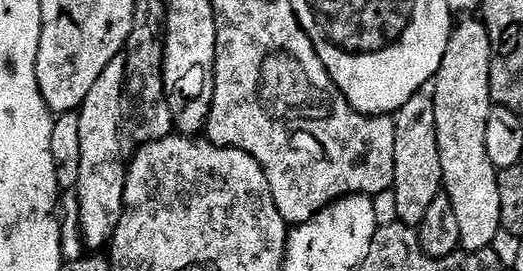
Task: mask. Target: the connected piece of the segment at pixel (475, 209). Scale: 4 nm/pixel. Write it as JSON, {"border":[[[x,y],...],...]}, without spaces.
{"border":[[[460,19],[455,22],[452,38],[446,47],[446,55],[442,59],[442,67],[436,73],[430,92],[434,99],[434,123],[438,131],[438,151],[442,155],[442,171],[444,172],[442,189],[447,193],[450,203],[454,203],[454,215],[458,215],[460,249],[464,253],[477,253],[480,249],[495,246],[496,236],[501,236],[502,199],[498,195],[498,171],[494,163],[490,163],[486,143],[487,123],[490,119],[490,111],[494,108],[490,91],[492,44],[483,20],[468,20],[472,19]]]}

